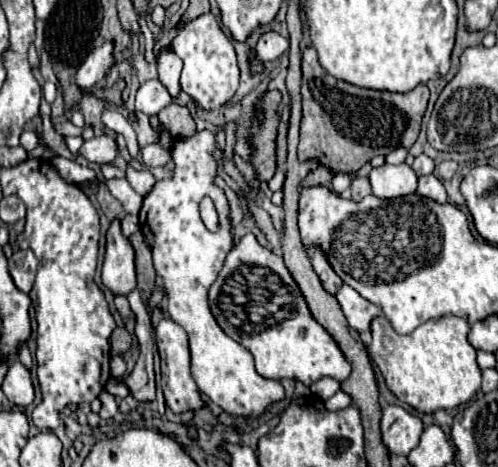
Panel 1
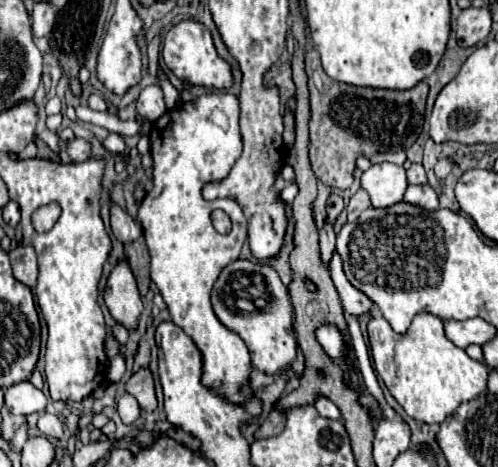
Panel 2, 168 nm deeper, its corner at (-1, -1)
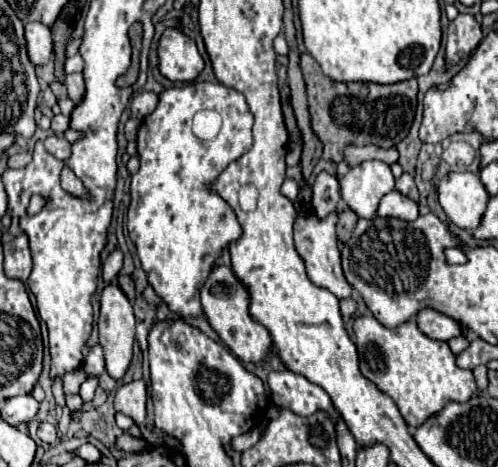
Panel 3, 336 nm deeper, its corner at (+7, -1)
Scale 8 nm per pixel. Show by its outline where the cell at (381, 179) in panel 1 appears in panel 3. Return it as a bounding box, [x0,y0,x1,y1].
[340,160,394,218]

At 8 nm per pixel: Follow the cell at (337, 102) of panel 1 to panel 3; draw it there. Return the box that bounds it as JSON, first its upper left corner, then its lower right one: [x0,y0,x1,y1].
[300,54,416,162]

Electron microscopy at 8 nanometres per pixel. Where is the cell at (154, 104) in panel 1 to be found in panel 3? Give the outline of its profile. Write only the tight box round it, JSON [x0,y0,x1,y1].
[130,92,158,120]

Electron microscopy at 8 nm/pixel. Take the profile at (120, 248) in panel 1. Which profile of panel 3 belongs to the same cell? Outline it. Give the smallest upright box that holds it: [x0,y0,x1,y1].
[98,284,134,382]

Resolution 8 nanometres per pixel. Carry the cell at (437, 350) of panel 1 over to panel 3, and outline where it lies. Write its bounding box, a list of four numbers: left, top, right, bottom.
[354,316,476,426]

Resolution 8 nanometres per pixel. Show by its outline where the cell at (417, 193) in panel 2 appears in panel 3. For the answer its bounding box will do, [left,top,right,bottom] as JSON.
[376,190,418,222]

